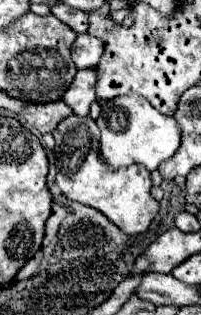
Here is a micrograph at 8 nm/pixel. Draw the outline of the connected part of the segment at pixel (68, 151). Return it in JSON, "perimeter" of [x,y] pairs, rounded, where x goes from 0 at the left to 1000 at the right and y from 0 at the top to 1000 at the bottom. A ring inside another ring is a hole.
{"perimeter":[[[363,362],[303,381],[284,413],[264,419],[264,438],[274,438],[264,483],[284,527],[274,578],[303,597],[303,610],[363,641],[403,641],[423,654],[483,660],[622,743],[642,749],[711,743],[791,673],[791,641],[761,635],[741,616],[761,590],[741,540],[721,540],[721,527],[701,521],[662,521],[642,533],[582,533],[582,540],[552,533],[502,502],[493,406],[453,368],[393,375]]]}

